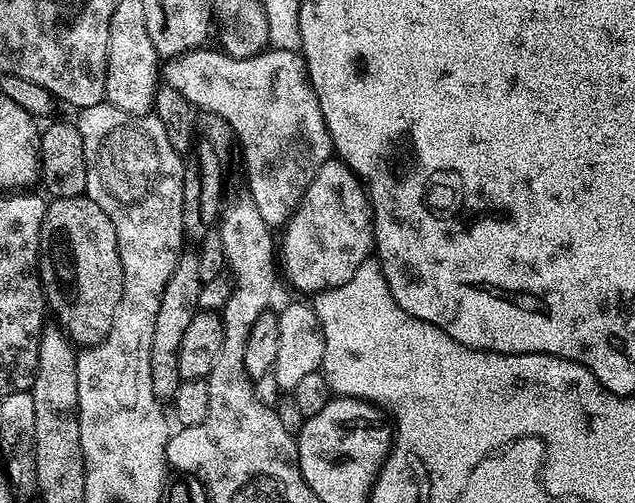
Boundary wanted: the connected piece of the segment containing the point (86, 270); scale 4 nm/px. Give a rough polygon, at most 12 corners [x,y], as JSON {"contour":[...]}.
{"contour":[[87,194],[52,199],[40,230],[47,310],[77,348],[124,292],[114,221]]}

